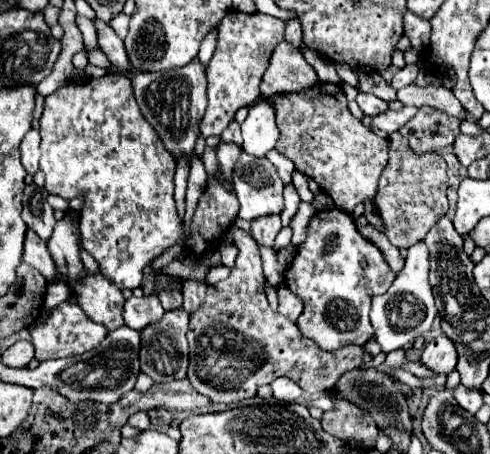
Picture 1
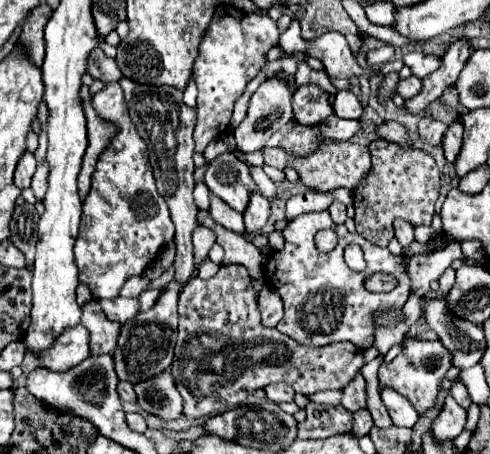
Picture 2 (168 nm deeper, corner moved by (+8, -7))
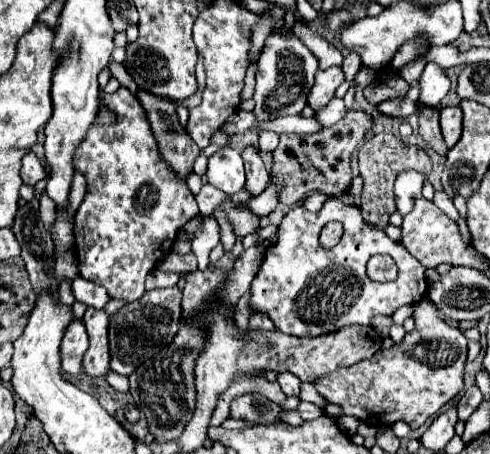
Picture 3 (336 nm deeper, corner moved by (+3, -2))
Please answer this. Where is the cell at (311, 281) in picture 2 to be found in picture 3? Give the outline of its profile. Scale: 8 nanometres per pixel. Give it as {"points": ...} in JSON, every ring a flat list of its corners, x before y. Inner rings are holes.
{"points":[[327,199,319,213,309,213,305,207,287,211,279,225,279,239,265,251,265,259,249,291,251,313,267,315,283,333,315,337,333,333,345,325,371,323,375,315,393,315,401,305,421,301,427,293,427,281,425,267,381,229,365,223,359,207],[329,221,343,223,343,237,333,249,323,249,319,245,319,231],[377,253,389,253,395,259,399,271,395,281,377,283,367,277,365,265]]}

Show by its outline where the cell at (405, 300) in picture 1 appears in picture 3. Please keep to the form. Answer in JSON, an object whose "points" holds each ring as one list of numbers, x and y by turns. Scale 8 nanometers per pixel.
{"points":[[413,169,403,171,403,173,397,175,393,193,395,193,397,211,399,211,401,215,407,215,407,213,413,209,415,199,421,197,423,181,425,181,425,175,419,173,419,171,413,171]]}

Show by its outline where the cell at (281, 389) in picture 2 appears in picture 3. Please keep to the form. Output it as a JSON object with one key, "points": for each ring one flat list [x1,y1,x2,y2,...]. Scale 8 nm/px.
{"points":[[279,373,277,381,279,381,279,385,281,385,281,389,283,389,283,393,285,393,287,397,297,397,297,395,299,395,301,381,299,381,293,373]]}

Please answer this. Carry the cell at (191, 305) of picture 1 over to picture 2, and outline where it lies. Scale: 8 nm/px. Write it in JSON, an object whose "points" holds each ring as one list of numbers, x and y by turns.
{"points":[[128,78,120,80,120,86,126,94,126,106,130,118,140,134,140,138,148,144,150,164,156,178,156,188,160,196,166,200,170,208,172,222,176,226,176,260,174,260,174,280,180,286,186,286,194,276,194,252,192,252,192,232,198,226,198,206,194,202,194,124,196,124,196,108,190,108,182,100,182,92,174,86,146,86,136,84]]}

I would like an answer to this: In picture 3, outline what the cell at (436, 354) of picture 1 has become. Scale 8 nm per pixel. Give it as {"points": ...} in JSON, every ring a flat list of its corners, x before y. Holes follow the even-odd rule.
{"points":[[427,297,415,303,413,309,415,329,407,333,399,345,379,349,363,363,337,369,313,381,325,403,339,405,341,415,357,417,361,423,373,427,391,427,397,421,405,421,411,429,417,429,463,389,467,361,465,335,441,317],[375,417,383,423,375,423]]}

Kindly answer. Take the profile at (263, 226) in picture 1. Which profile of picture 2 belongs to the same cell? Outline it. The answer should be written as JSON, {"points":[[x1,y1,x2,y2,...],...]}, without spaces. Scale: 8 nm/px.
{"points":[[256,192,256,196,252,196,252,200,244,212,246,234,250,234,250,236,258,234,266,226,268,218,270,218,270,204,260,192]]}

